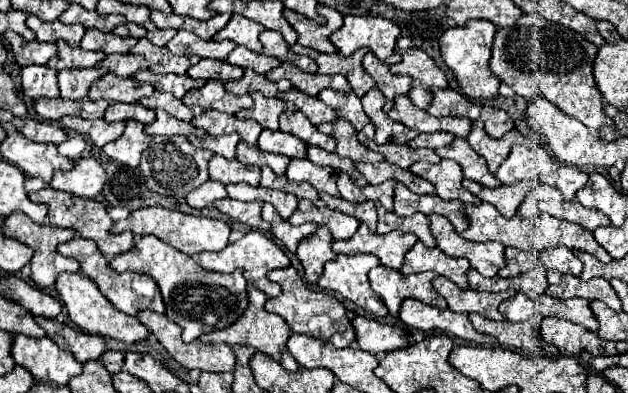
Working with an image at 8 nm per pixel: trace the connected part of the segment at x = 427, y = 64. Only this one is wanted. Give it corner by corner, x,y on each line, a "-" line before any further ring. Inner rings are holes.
409,48
403,54
403,60
395,66
389,66
393,74
407,74
413,78
411,84
411,100
419,108
427,108
433,100
433,88
447,88
447,76
437,68
431,56
427,56
421,48

